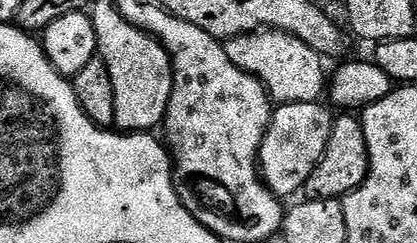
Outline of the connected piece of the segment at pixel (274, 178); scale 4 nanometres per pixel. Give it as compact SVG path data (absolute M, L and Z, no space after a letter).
M321 101L288 102L279 105L270 115L270 126L262 141L258 160L262 181L283 200L305 187L308 176L312 176L312 168L328 144L335 115L322 105Z

